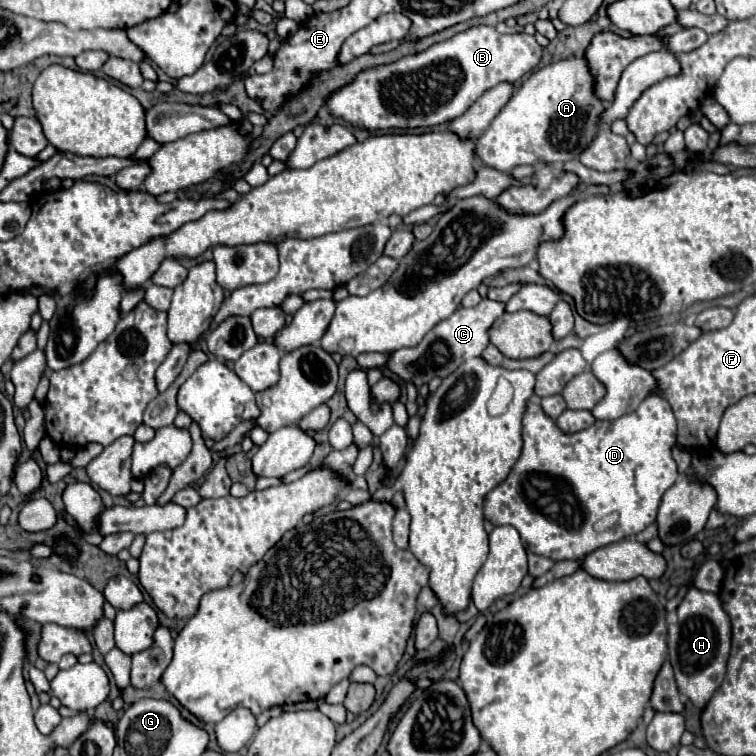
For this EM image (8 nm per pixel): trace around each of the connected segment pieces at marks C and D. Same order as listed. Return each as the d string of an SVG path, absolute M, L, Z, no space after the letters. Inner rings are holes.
M482 299L480 305L476 305L472 309L460 307L448 319L440 321L438 325L434 325L424 335L420 345L416 345L416 347L402 347L402 349L392 351L392 355L386 361L386 369L392 375L396 375L398 379L402 379L406 383L414 383L416 389L426 385L432 377L444 379L462 361L470 359L470 357L478 357L486 349L486 345L490 343L488 329L492 327L492 321L496 321L496 317L500 317L502 313L504 313L504 303L490 301L490 299Z
M648 397L634 413L622 415L614 421L596 421L592 427L574 435L562 433L554 419L544 417L544 413L540 413L538 401L534 399L528 403L522 423L524 449L516 461L516 467L512 467L508 477L484 497L484 517L488 519L484 528L488 534L494 527L508 523L520 533L528 553L536 553L552 561L562 561L582 559L598 547L634 537L656 521L660 497L676 483L678 477L676 461L672 459L672 447L676 445L676 419L664 397ZM610 513L620 515L618 523L606 531L596 533L594 523Z

